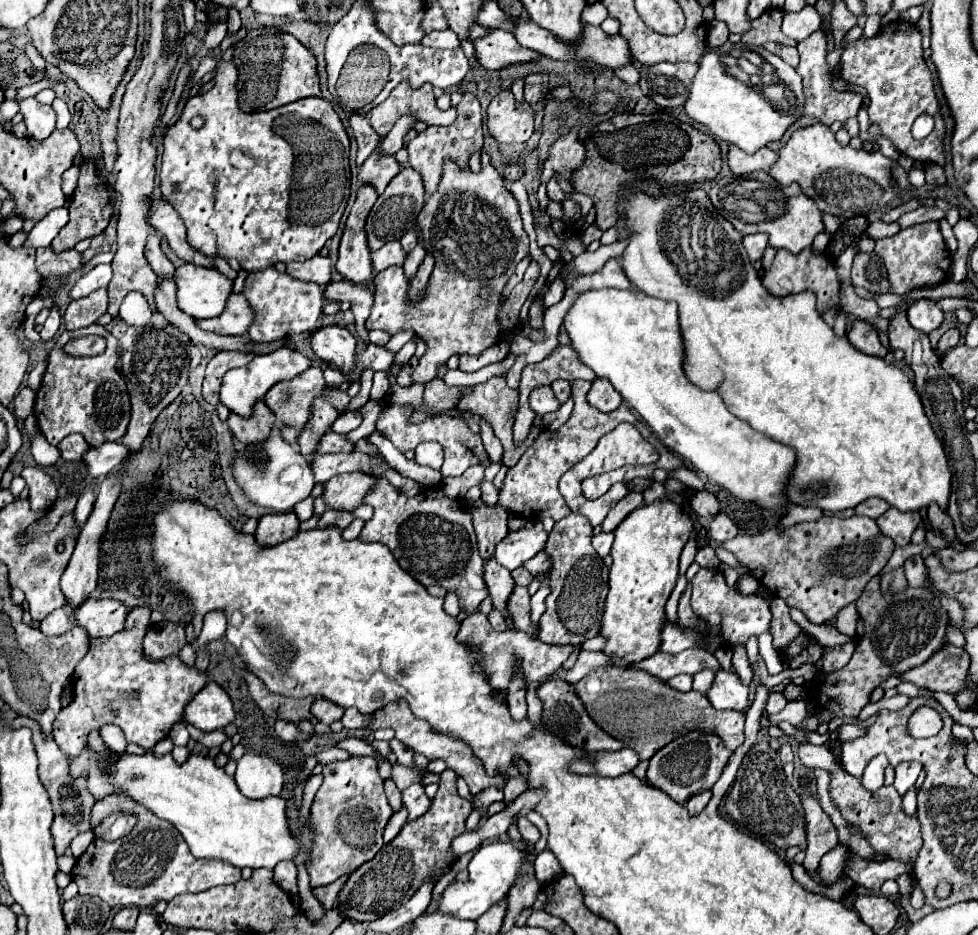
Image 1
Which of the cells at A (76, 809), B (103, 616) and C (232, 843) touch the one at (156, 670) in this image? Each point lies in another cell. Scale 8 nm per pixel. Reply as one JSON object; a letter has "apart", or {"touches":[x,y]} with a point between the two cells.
{"A":{"touches":[59,747]},"B":{"touches":[117,632]},"C":{"touches":[79,752]}}

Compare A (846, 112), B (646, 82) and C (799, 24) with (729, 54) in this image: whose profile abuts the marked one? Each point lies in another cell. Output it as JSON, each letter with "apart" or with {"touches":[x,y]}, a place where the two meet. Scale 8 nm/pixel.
{"A":{"touches":[801,112]},"B":{"touches":[691,84]},"C":"apart"}

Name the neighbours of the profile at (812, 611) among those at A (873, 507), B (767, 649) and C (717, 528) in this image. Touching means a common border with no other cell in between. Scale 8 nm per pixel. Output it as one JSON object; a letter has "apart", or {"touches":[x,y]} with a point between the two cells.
{"A":{"touches":[866,516]},"B":"apart","C":{"touches":[731,538]}}

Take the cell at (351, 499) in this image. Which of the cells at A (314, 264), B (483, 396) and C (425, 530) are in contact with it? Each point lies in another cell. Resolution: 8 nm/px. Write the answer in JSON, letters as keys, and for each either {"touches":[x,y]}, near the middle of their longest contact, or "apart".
{"A":"apart","B":"apart","C":{"touches":[368,489]}}

